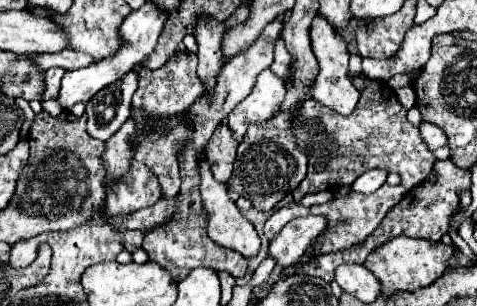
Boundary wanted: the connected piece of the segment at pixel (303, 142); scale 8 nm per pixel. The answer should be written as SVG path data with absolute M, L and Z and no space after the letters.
M355 78L353 84L363 94L363 100L351 116L345 118L335 110L321 106L317 100L307 100L293 118L295 140L309 156L309 172L297 190L293 190L297 202L305 194L353 184L363 172L373 168L399 172L407 190L421 184L433 170L435 156L427 150L419 128L407 120L407 108L399 104L395 92L383 82L369 78Z

